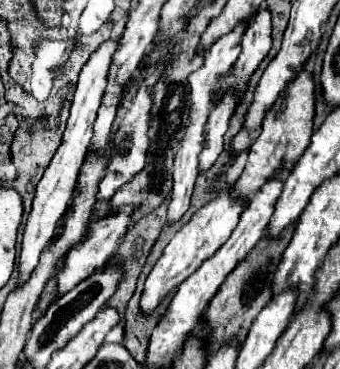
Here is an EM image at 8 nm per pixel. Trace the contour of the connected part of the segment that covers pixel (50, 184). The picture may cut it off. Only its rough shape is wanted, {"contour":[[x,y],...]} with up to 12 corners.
{"contour":[[121,34],[81,68],[63,142],[37,184],[19,284],[75,192]]}

